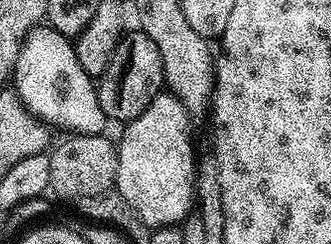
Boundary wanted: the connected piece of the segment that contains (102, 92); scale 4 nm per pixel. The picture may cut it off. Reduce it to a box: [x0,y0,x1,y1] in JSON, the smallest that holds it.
[95,31,165,122]

